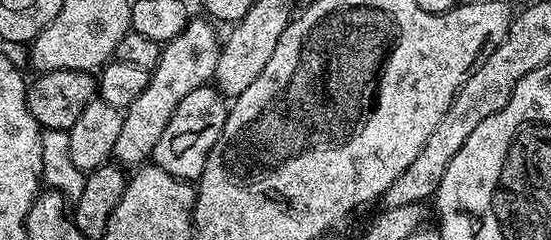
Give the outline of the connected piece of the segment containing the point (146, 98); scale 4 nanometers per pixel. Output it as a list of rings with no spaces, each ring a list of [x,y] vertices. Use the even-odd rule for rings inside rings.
[[[191,18],[183,31],[162,47],[162,56],[150,72],[144,93],[140,93],[140,97],[136,97],[136,101],[125,108],[113,154],[113,158],[123,168],[137,169],[143,166],[153,156],[156,141],[160,141],[160,133],[164,133],[168,121],[172,121],[176,105],[180,105],[180,101],[184,101],[192,89],[200,89],[213,80],[220,50],[220,35],[214,32],[215,24],[209,18],[201,18]]]

